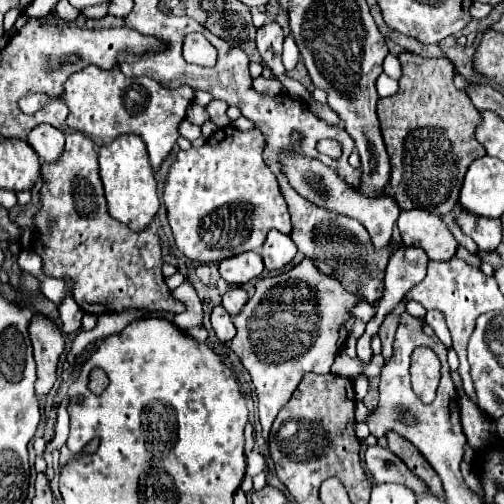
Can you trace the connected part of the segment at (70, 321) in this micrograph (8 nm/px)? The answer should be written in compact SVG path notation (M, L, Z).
M67 293L63 297L63 301L59 303L59 319L61 319L61 331L63 333L75 333L81 327L81 317L83 311L77 307L75 299L71 293Z

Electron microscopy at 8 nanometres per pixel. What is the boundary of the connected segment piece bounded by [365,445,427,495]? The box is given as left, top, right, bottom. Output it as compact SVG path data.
M373 445L365 453L367 471L373 477L373 483L399 483L413 489L417 495L427 493L427 487L419 483L419 479L405 467L405 463L393 455L389 449Z

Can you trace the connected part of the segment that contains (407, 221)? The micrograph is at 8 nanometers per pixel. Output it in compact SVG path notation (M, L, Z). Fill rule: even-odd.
M423 209L401 211L397 227L403 243L419 245L433 261L451 261L457 253L459 243L439 215Z

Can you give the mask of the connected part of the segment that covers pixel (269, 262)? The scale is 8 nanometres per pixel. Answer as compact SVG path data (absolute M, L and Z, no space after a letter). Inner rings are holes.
M277 229L267 233L267 239L265 239L263 249L261 249L265 269L275 271L275 269L285 267L295 257L295 253L297 253L297 247L289 235L279 233Z

